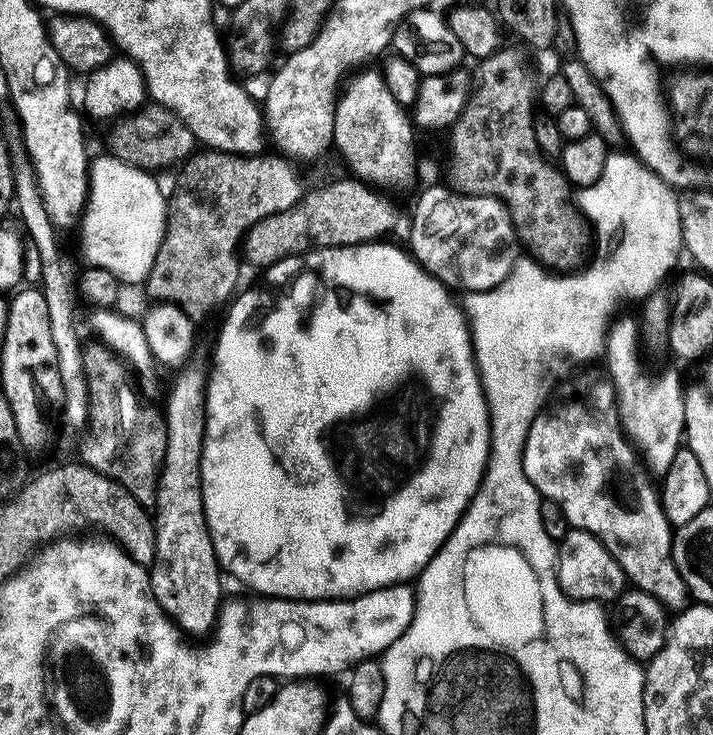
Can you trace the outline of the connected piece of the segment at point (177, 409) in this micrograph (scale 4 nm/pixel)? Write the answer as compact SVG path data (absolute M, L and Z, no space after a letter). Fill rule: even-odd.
M192 368L189 372L180 372L172 384L172 393L166 404L166 448L164 460L160 464L160 479L156 490L156 558L150 565L152 592L156 600L187 633L207 633L213 627L222 603L220 596L220 576L222 569L216 555L212 539L208 533L208 523L204 517L204 499L202 498L202 482L200 481L200 459L204 445L204 402L206 399L206 376L202 371Z

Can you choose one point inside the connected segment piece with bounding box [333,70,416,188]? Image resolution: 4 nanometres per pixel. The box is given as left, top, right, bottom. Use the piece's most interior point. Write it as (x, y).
(354, 136)

